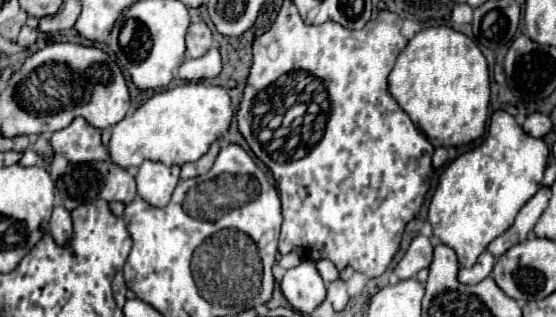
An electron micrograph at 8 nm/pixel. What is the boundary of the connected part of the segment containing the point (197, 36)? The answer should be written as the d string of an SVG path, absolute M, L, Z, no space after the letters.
M202 21L190 23L186 33L186 57L202 57L212 45L214 41L212 41L210 27Z

